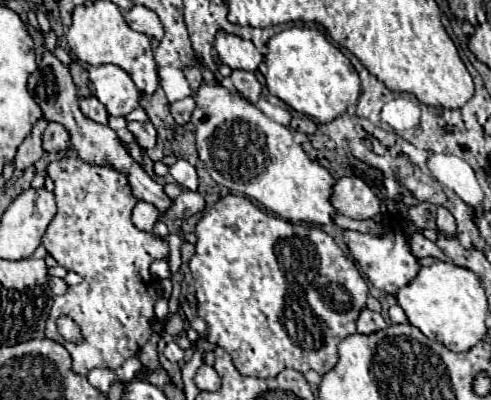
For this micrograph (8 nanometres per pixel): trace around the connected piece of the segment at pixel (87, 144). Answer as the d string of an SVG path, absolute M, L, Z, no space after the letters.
M46 50L44 56L42 56L42 62L38 66L38 70L30 76L30 82L28 82L28 90L30 94L34 96L34 100L38 102L38 106L42 108L42 114L48 122L58 122L62 124L70 138L72 138L72 146L74 150L78 152L78 156L90 164L112 164L114 168L122 170L128 174L130 178L130 188L134 192L134 196L138 200L144 200L144 202L150 202L154 204L160 212L166 212L172 208L172 200L166 196L164 188L154 182L144 170L142 166L138 166L130 154L126 152L126 148L118 142L118 136L114 130L110 130L108 126L104 124L96 124L96 122L90 122L88 118L82 116L82 112L78 110L78 94L76 94L76 86L72 82L72 76L68 72L68 68L50 52Z

